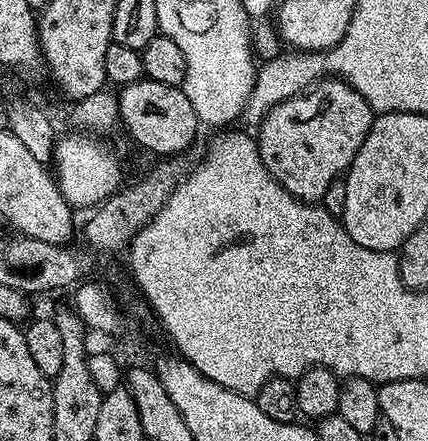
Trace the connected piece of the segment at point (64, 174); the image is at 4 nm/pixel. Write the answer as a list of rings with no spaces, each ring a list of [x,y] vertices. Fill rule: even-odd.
[[[78,133],[82,135],[66,135],[54,144],[52,171],[58,181],[58,188],[71,208],[97,208],[99,203],[110,198],[123,186],[122,159],[105,143],[105,138],[94,133]]]

